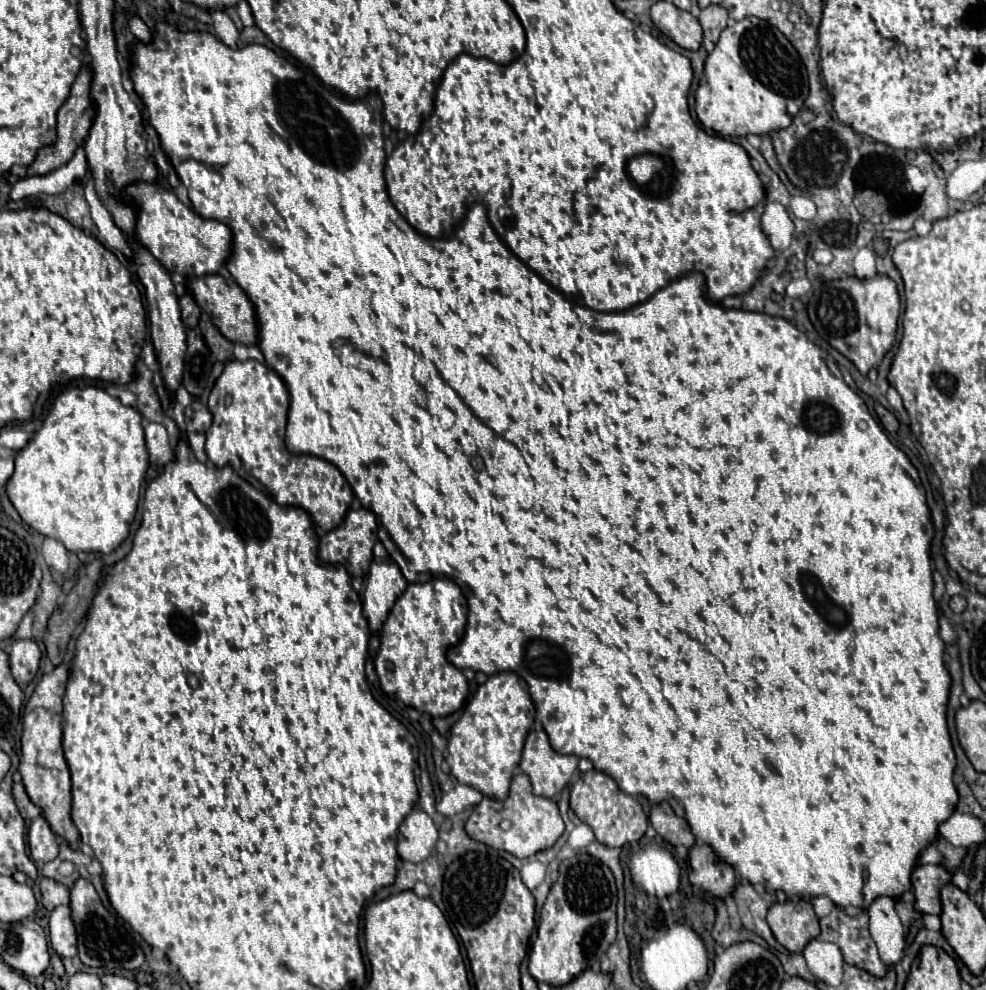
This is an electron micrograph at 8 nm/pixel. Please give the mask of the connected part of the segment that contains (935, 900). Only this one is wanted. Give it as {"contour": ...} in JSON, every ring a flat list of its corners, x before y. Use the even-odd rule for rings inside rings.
{"contour":[[919,865,911,873,911,885,915,893,915,911,941,913,939,889,951,881,951,873,941,865]]}

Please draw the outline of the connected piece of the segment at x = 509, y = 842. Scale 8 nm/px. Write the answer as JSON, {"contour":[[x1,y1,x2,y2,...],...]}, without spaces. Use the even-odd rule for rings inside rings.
{"contour":[[519,773,513,777,511,793,505,801,483,797,483,801,473,809,471,817,465,823,465,831,471,839,481,841,493,849,503,849,519,859,527,859,535,855,537,851,551,847,561,837,563,829,565,825,563,825,557,805,547,797,533,795,531,781,525,773],[505,821,511,821,509,829,505,827]]}

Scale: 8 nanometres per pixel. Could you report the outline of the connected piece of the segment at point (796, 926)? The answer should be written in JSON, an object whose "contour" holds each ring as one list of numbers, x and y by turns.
{"contour":[[789,899,785,903,771,905,767,923,775,939,791,953,799,953,811,939,819,935,819,919,811,901]]}

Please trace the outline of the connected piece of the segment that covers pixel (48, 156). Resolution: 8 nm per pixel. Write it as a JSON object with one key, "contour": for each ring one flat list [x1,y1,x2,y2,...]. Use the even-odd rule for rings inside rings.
{"contour":[[81,69,77,79,75,79,75,83,73,83,73,87,71,87,71,95,67,97,67,101,63,103,63,107,57,113,57,141,55,141,55,145,47,145,47,147,41,147,37,151,35,161,27,167,27,173,31,173,31,177,47,175,49,171,59,169,59,165,65,165,73,157,75,149,89,135,89,127,93,123,93,113,95,113,93,101,89,97,89,85,91,85,91,71,89,69]]}

